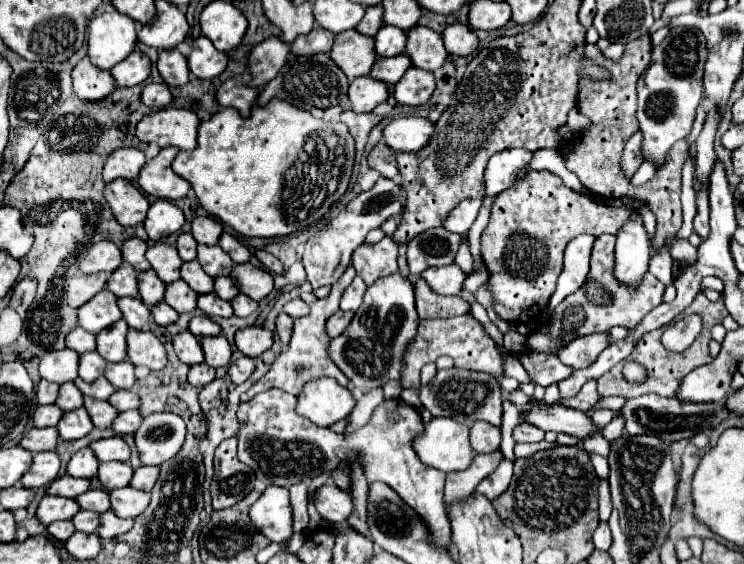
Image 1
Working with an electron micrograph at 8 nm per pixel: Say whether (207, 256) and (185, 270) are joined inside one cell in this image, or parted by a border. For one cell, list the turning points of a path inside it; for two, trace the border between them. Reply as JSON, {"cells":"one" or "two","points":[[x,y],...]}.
{"cells":"two","points":[[196,260],[198,260],[198,263],[200,263],[202,269],[204,269],[204,271],[210,277],[214,278]]}

